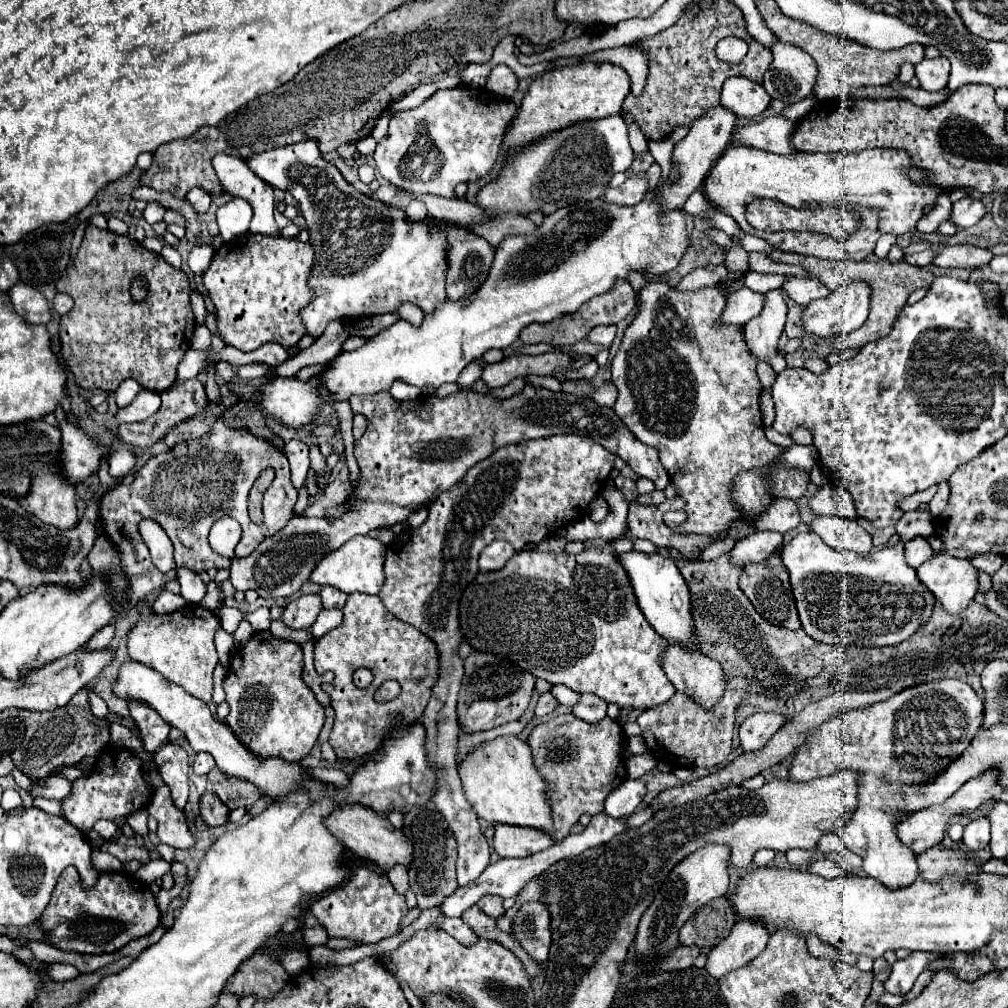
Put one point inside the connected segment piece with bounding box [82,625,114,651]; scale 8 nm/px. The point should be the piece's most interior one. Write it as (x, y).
(102, 638)

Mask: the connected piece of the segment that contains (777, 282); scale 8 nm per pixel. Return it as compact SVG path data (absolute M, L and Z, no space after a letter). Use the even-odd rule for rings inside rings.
M748 271L744 275L744 281L746 281L746 287L752 287L758 293L768 293L770 289L780 287L786 281L786 275L760 275L760 273Z

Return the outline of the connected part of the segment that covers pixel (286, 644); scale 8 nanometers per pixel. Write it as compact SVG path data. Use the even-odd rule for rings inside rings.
M258 631L236 651L224 679L230 713L226 725L240 743L258 759L280 757L288 763L302 761L318 741L324 725L324 707L302 681L302 649L292 641L276 639L270 631Z

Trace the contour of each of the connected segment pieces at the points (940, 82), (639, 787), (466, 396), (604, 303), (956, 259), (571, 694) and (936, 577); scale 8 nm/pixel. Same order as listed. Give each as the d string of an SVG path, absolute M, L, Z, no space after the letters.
M944 57L938 59L924 59L914 67L914 73L920 81L920 87L926 91L940 91L946 89L948 85L948 71L950 71L950 61Z
M628 779L610 793L610 797L604 803L604 811L610 813L612 817L628 817L638 809L644 795L646 795L644 783Z
M526 385L510 399L496 399L482 393L454 393L444 399L424 397L416 401L396 401L386 391L374 397L352 397L350 405L354 413L364 413L368 417L368 429L354 441L354 457L362 471L360 485L352 487L348 495L354 503L354 511L340 519L294 515L286 529L262 541L254 553L244 559L232 557L230 581L236 591L254 589L264 599L294 595L308 581L314 565L318 565L322 555L330 549L342 547L356 535L368 535L380 525L406 521L412 511L428 507L440 493L458 483L472 465L510 443L576 433L624 459L634 473L650 479L656 489L664 491L670 483L658 451L638 441L612 407L600 407L592 399L572 393L554 393L544 387Z
M622 281L622 285L618 285L618 289L612 289L610 293L604 293L602 297L594 297L594 301L582 305L582 309L578 309L578 313L570 315L570 317L560 317L558 321L552 321L548 325L530 325L522 331L522 341L526 345L532 345L532 343L550 343L550 345L562 345L562 347L568 347L568 345L574 345L576 341L584 339L594 327L598 325L610 325L610 323L620 323L634 307L636 303L636 295L630 287L628 281Z
M956 245L956 247L944 247L944 253L936 253L934 265L938 267L968 267L968 269L980 269L986 263L990 263L994 257L988 249L978 249L970 245Z
M564 685L560 687L552 687L552 691L550 693L554 693L554 697L562 703L562 705L568 705L568 707L574 707L576 703L578 703L578 699L580 699L580 693L576 693L576 691L572 691L572 689L566 689Z
M932 555L918 569L918 579L940 601L946 613L962 613L978 593L978 569L950 555Z

